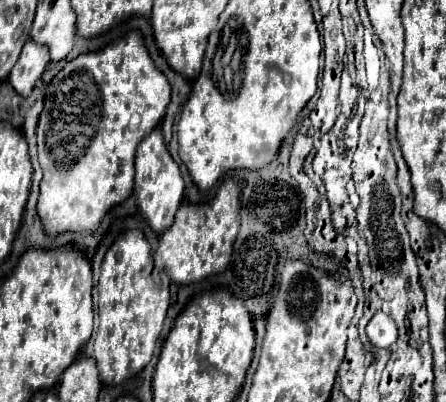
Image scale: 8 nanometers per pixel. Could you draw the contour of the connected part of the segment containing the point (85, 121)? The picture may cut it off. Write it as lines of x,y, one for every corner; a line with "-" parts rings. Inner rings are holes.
131,30
127,36
101,50
77,56
57,72
47,86
45,106
37,126
37,150
43,170
37,212
47,234
59,234
65,230
93,232
105,212
131,194
135,150
141,138
161,122
169,98
171,86
165,74
153,64
139,30

